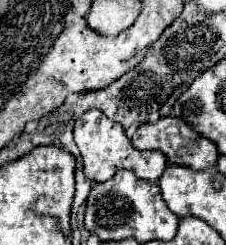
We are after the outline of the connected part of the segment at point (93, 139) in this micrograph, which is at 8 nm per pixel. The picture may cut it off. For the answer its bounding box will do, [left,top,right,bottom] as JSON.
[74,109,168,183]

